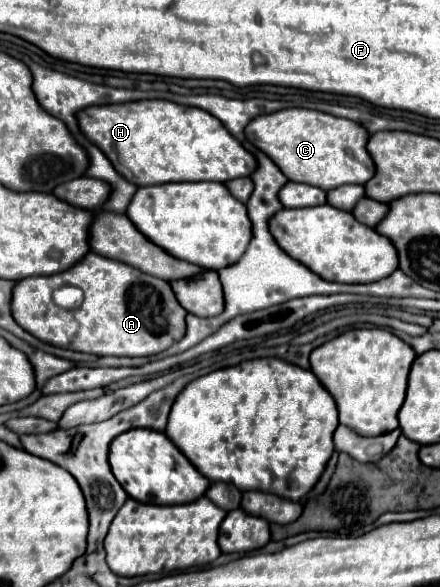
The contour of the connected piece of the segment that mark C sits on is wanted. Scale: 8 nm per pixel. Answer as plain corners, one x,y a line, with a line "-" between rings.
293,107
251,119
245,135
247,141
261,149
289,181
315,185
323,191
345,183
363,185
375,173
375,165
365,149
369,133
349,119

